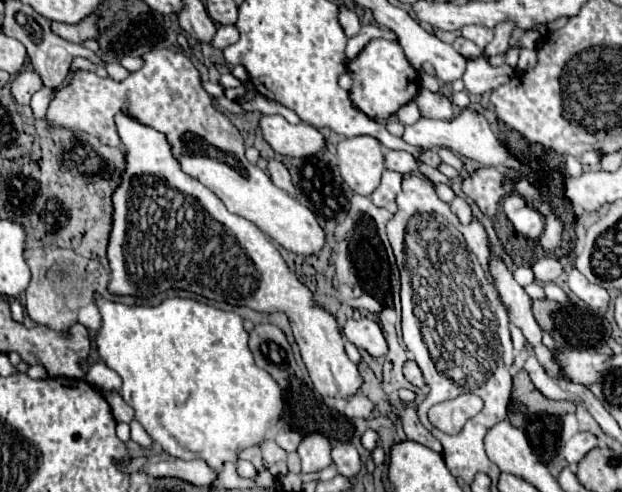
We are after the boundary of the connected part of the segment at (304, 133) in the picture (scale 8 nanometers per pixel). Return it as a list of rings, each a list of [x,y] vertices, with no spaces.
[[[265,115],[261,119],[261,131],[275,153],[287,157],[317,155],[327,147],[319,129],[307,123],[291,125],[281,115]]]

